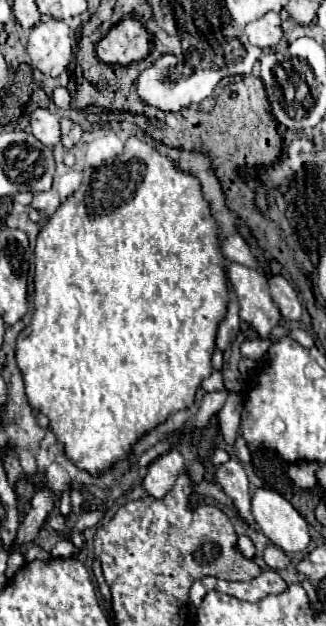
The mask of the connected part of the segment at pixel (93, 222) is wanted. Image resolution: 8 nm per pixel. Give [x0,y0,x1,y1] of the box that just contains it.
[17,137,229,475]

